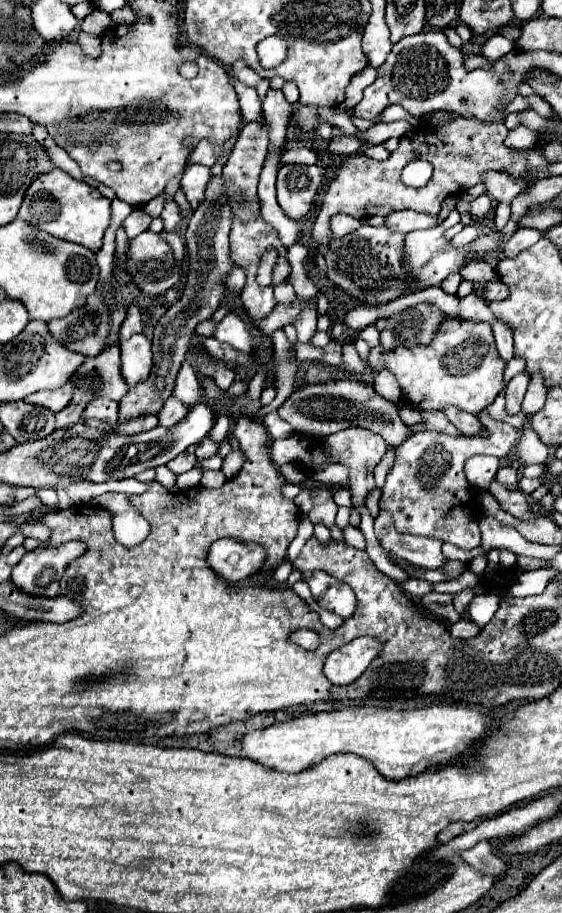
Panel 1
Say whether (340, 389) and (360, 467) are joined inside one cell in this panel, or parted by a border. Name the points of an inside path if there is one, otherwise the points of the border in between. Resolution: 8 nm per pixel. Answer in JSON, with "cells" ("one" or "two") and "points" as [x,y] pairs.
{"cells":"two","points":[[321,440],[330,436],[330,434],[335,434],[346,428],[364,427],[382,435],[387,447]]}

